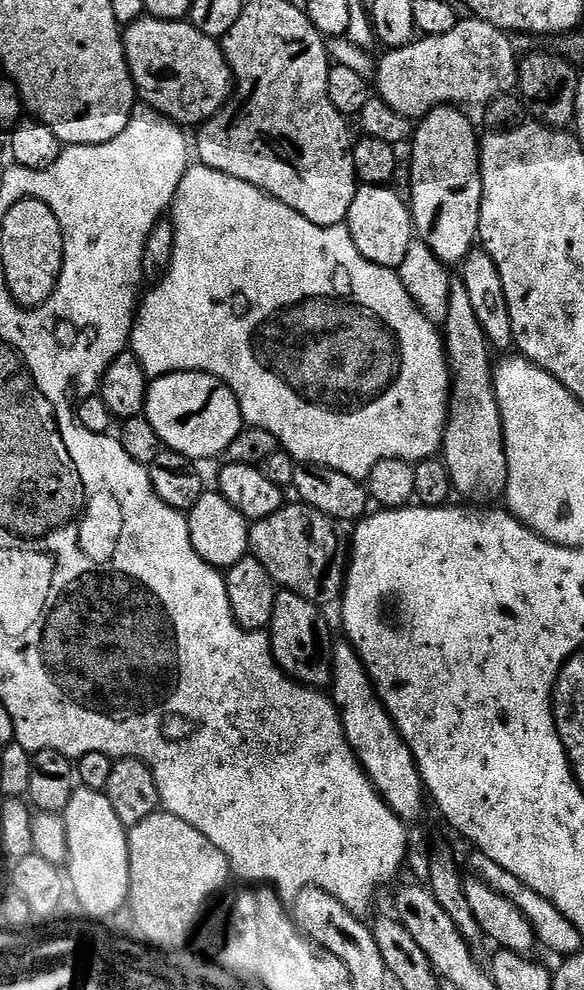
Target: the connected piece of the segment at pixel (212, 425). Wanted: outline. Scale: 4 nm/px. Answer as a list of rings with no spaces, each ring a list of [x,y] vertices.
[[[171,372],[168,376],[158,376],[151,381],[150,387],[147,389],[146,419],[150,422],[150,426],[154,426],[160,443],[165,449],[187,456],[193,462],[201,462],[200,460],[211,461],[216,458],[216,384],[218,381],[219,378],[210,375],[209,372]]]

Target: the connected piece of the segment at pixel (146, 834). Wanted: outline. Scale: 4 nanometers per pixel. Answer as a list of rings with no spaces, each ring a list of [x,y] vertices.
[[[158,810],[142,823],[131,825],[128,844],[132,847],[136,920],[144,931],[143,939],[160,950],[183,949],[201,927],[200,919],[203,918],[208,903],[227,886],[228,875],[233,875],[234,869],[228,856],[222,850],[218,850],[218,846],[205,838],[193,824],[167,810]]]

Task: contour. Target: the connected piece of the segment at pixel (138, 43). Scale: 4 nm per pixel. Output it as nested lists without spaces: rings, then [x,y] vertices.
[[[143,19],[134,21],[129,28],[127,25],[122,32],[124,52],[128,56],[128,69],[136,82],[139,99],[147,107],[156,109],[181,126],[189,126],[188,124],[200,126],[206,120],[219,117],[220,107],[227,102],[228,95],[232,92],[232,80],[234,81],[232,66],[224,55],[223,47],[191,22]]]

